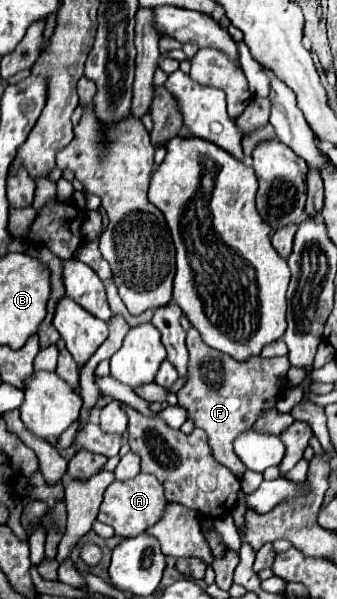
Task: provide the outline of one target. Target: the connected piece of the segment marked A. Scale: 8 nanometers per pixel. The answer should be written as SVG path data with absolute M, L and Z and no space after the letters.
M139 474L131 480L123 480L123 482L115 480L105 490L97 520L103 524L109 524L117 536L131 538L131 536L145 532L147 528L155 526L163 518L165 506L167 506L167 500L163 496L163 486L159 484L159 480L153 478L153 474Z

